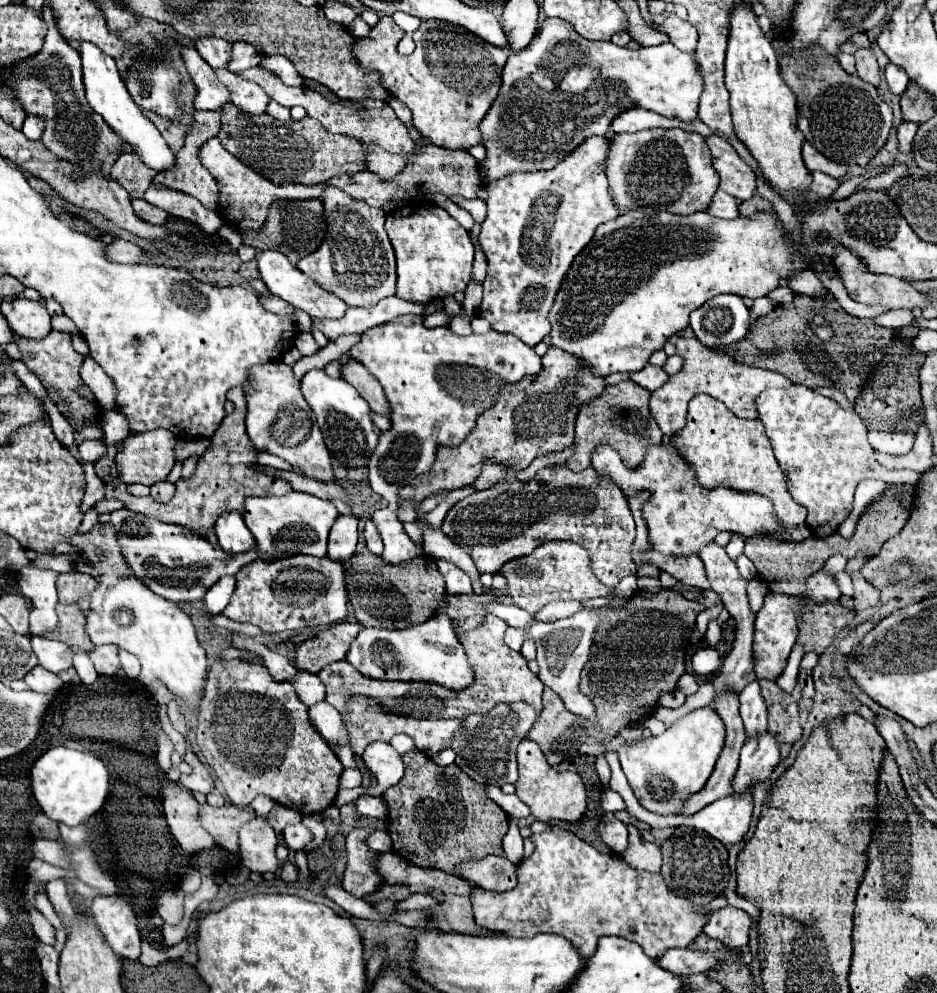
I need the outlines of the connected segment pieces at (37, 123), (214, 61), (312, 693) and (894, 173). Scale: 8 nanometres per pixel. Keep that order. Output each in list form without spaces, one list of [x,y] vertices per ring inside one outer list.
[[[34,115],[26,117],[22,133],[24,133],[24,135],[30,139],[30,141],[40,139],[40,135],[42,135],[42,119],[34,119]]]
[[[218,37],[196,39],[196,51],[212,69],[222,69],[232,59],[232,43]]]
[[[298,671],[296,677],[292,679],[298,697],[302,699],[302,703],[306,703],[308,707],[322,701],[326,697],[326,687],[322,685],[322,681],[318,679],[318,675],[308,673],[308,671]]]
[[[896,163],[896,165],[892,165],[888,171],[884,171],[884,173],[876,175],[876,177],[870,177],[870,179],[862,181],[862,183],[856,187],[856,191],[864,191],[864,189],[884,191],[884,189],[888,189],[892,183],[896,183],[896,181],[898,181],[900,177],[904,177],[904,175],[908,175],[908,167],[906,167],[904,163]]]

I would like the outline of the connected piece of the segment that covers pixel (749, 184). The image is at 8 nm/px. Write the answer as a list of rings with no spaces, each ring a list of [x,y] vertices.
[[[720,135],[706,137],[714,169],[720,175],[720,189],[736,199],[750,199],[756,191],[754,171],[740,159],[736,149]]]

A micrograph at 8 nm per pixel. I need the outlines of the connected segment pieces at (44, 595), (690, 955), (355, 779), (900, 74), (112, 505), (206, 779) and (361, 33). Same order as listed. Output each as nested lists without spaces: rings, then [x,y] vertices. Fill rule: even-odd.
[[[28,565],[20,571],[20,591],[32,599],[36,613],[36,619],[30,619],[30,635],[44,637],[46,631],[54,631],[58,627],[58,617],[56,617],[56,579],[58,573],[50,569],[38,569],[34,565]]]
[[[674,947],[674,949],[668,949],[658,959],[658,963],[662,963],[662,967],[666,967],[668,971],[674,971],[678,975],[692,975],[692,973],[706,973],[706,971],[714,969],[718,959],[712,951]]]
[[[344,769],[340,777],[340,787],[358,787],[358,785],[362,785],[360,769]]]
[[[888,63],[888,67],[886,67],[886,81],[894,95],[902,95],[910,83],[906,73],[902,69],[898,69],[898,65],[894,65],[894,63]]]
[[[106,497],[94,505],[94,509],[96,509],[98,515],[111,513],[114,509],[120,509],[120,507],[122,507],[122,503],[118,503],[118,501],[114,501],[114,499],[106,499]]]
[[[190,773],[190,775],[182,775],[180,783],[184,783],[188,789],[192,791],[202,791],[202,793],[210,793],[214,787],[214,781],[210,777],[210,773]]]
[[[360,15],[354,19],[354,23],[352,23],[348,29],[350,29],[350,33],[352,33],[354,37],[368,37],[368,35],[370,35],[370,27],[360,19]]]

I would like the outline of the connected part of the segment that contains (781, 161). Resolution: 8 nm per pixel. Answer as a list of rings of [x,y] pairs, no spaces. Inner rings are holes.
[[[736,5],[728,19],[730,35],[726,51],[726,87],[730,93],[734,131],[750,149],[764,177],[778,193],[788,193],[792,189],[804,191],[810,185],[810,171],[800,155],[804,135],[796,127],[796,95],[780,75],[772,41],[766,37],[766,33],[762,33],[752,5]]]

